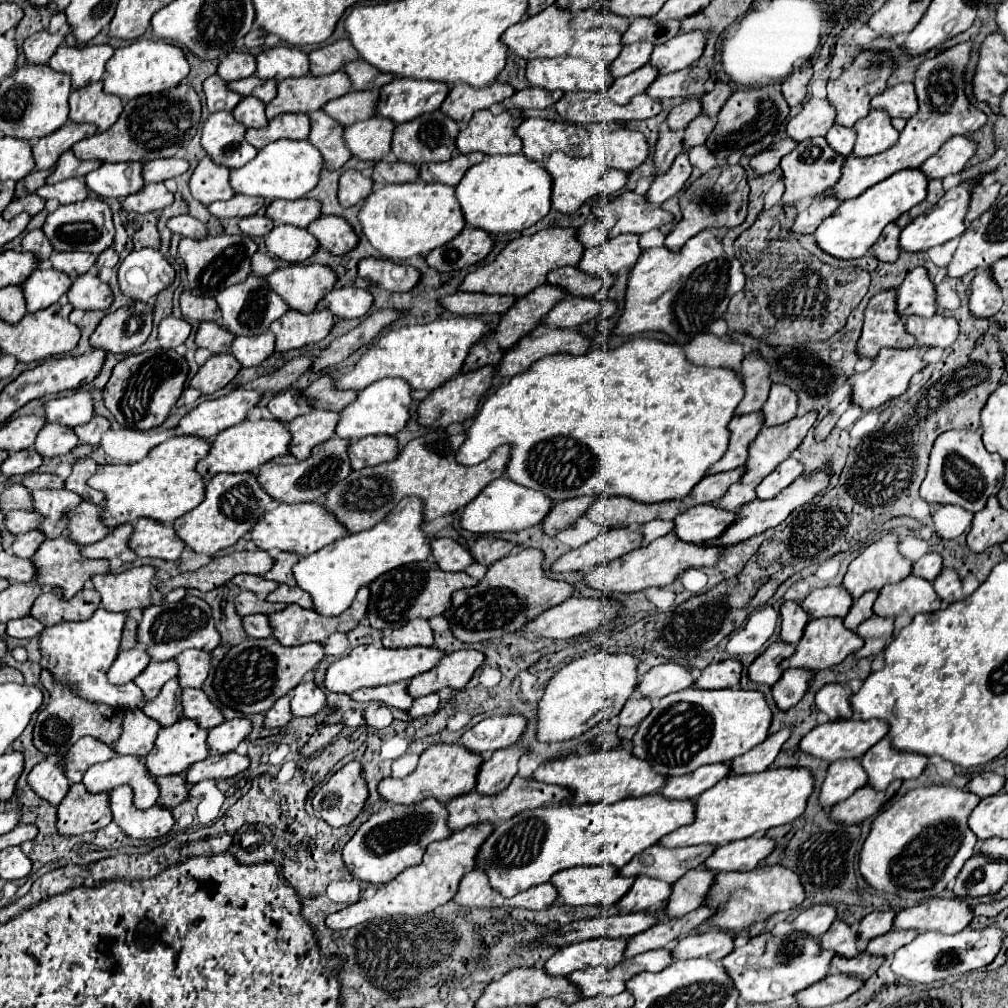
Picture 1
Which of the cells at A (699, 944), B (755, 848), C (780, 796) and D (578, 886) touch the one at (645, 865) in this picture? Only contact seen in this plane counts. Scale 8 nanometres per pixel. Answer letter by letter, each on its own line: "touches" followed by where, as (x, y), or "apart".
A: apart
B: touches (708, 856)
C: touches (685, 845)
D: touches (624, 876)

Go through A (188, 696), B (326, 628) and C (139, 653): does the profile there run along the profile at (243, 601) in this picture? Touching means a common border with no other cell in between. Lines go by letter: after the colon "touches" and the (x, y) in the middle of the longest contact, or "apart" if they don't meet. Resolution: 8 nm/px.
A: apart
B: touches (278, 610)
C: apart

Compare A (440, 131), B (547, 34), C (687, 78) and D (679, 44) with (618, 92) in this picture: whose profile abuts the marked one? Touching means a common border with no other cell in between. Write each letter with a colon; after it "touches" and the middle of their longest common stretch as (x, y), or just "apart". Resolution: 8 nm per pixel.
A: apart
B: apart
C: touches (651, 83)
D: touches (654, 67)

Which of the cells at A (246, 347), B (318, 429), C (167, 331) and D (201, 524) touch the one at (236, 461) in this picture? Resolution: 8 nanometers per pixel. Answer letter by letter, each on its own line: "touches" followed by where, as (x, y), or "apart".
A: apart
B: touches (290, 438)
C: apart
D: touches (232, 472)

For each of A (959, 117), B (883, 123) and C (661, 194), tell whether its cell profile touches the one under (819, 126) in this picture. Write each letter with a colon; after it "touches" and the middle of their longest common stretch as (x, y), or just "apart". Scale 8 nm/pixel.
A: apart
B: apart
C: apart

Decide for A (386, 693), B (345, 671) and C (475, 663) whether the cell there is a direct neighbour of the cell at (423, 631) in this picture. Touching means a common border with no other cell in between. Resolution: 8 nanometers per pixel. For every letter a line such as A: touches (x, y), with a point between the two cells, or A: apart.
A: apart
B: touches (405, 646)
C: apart

